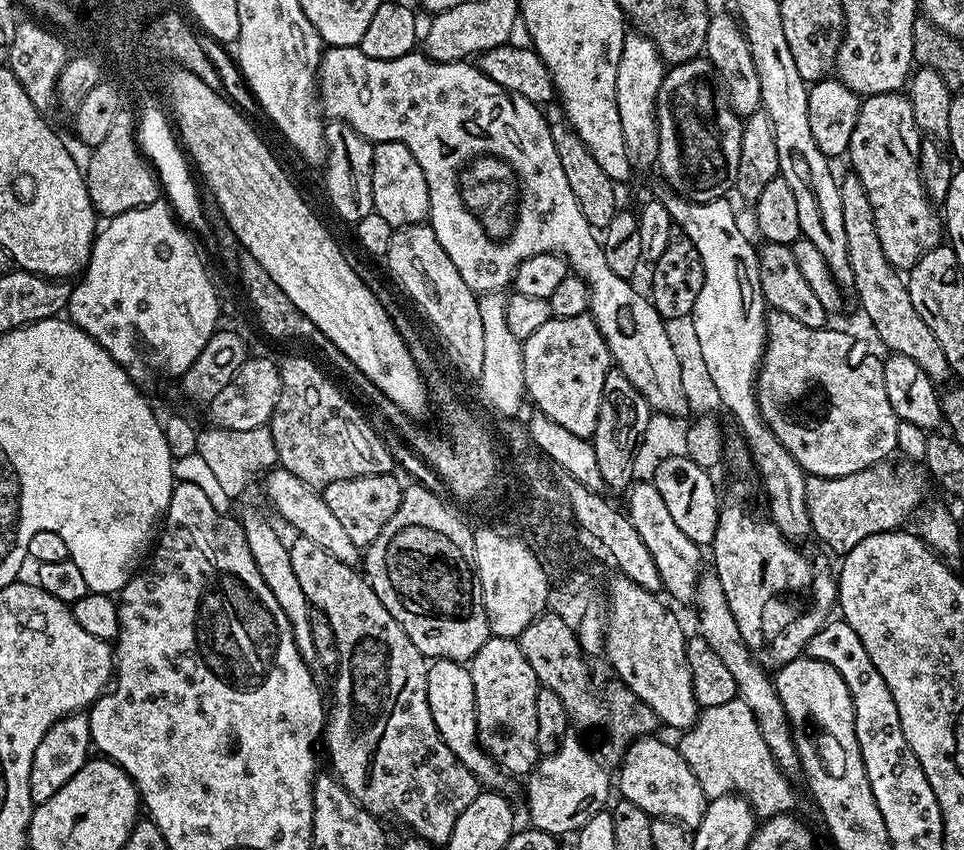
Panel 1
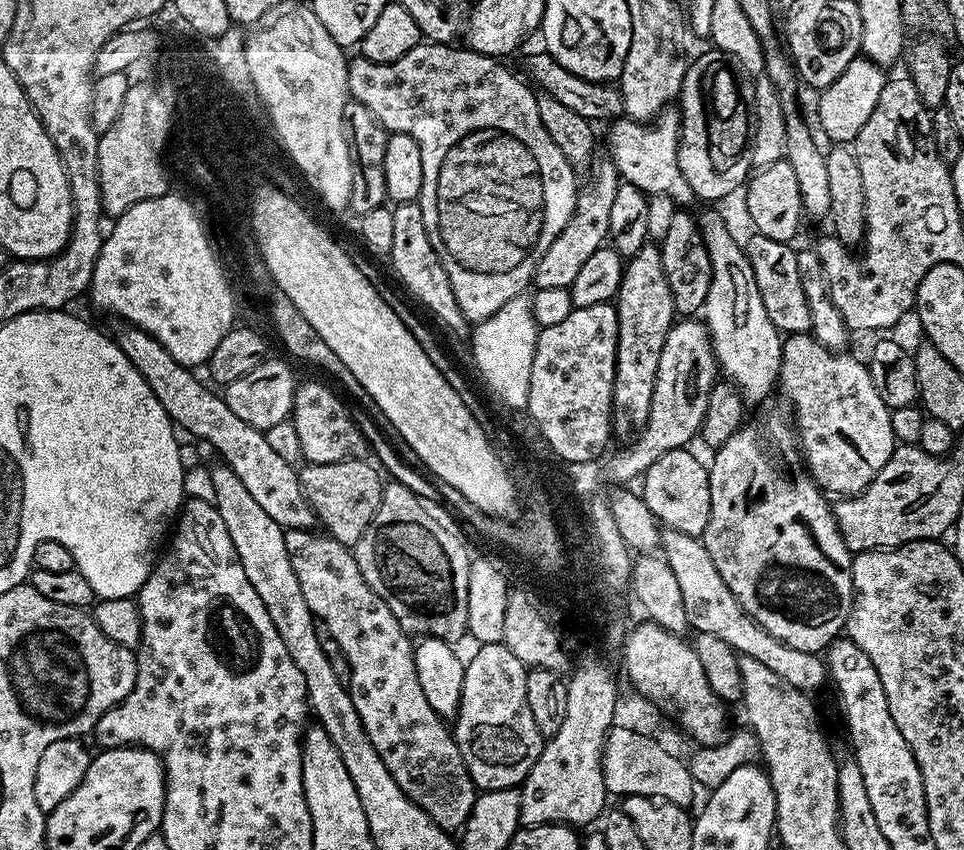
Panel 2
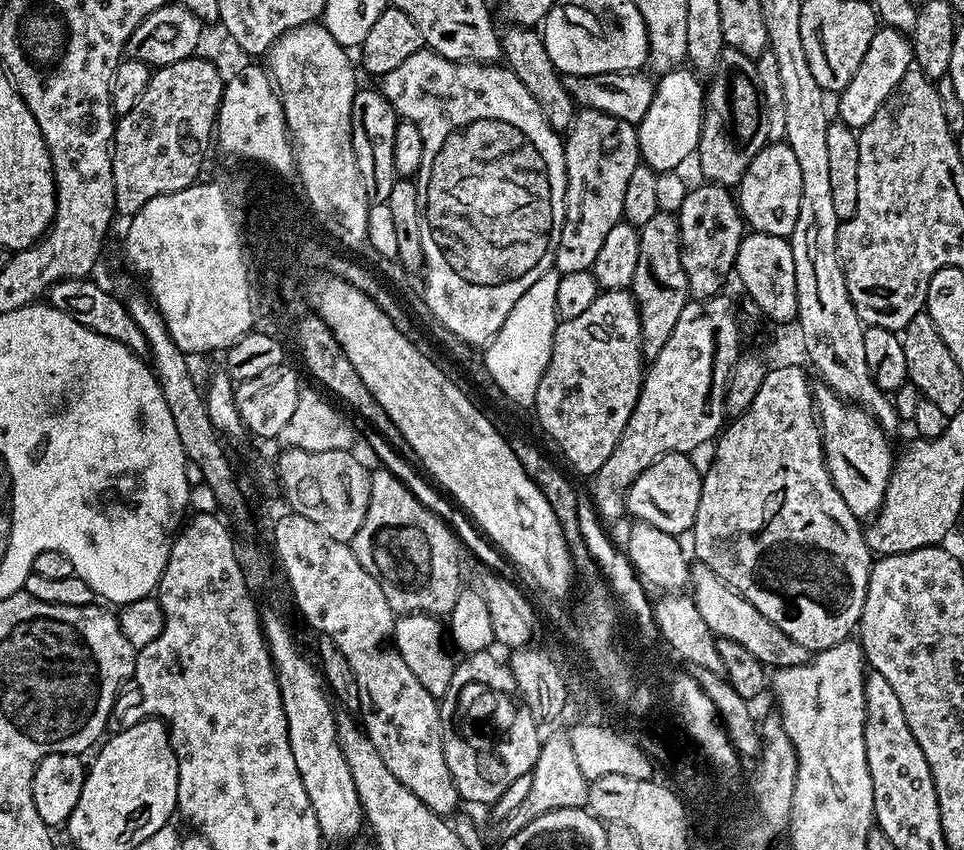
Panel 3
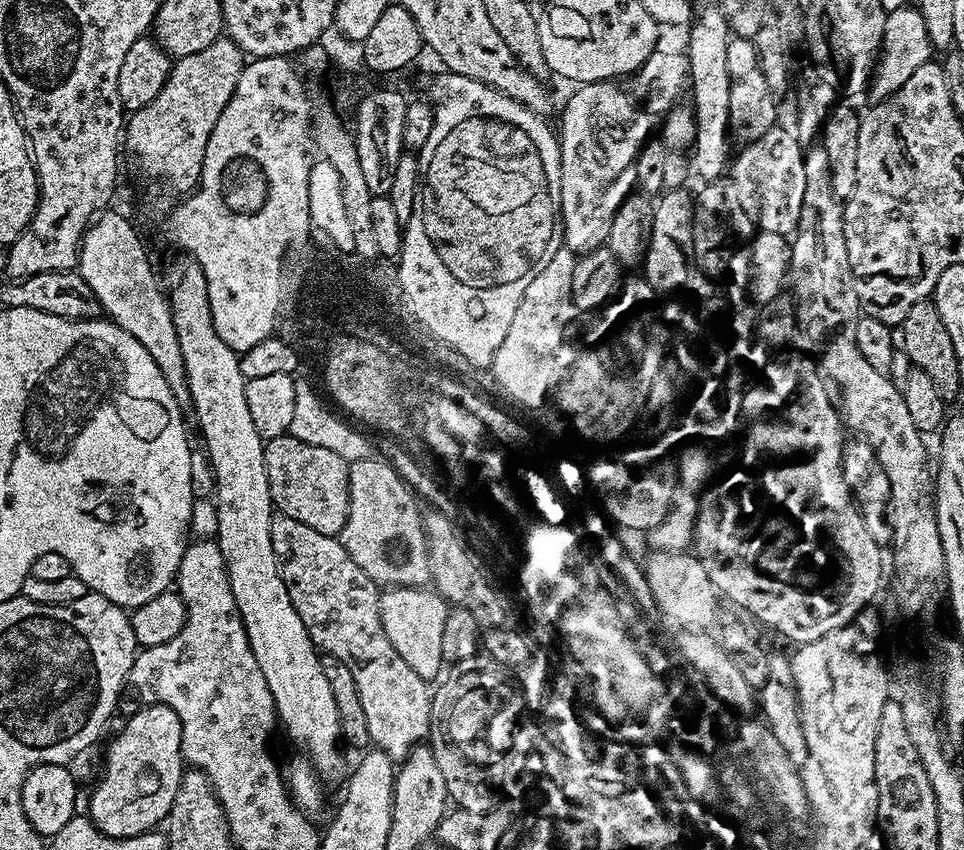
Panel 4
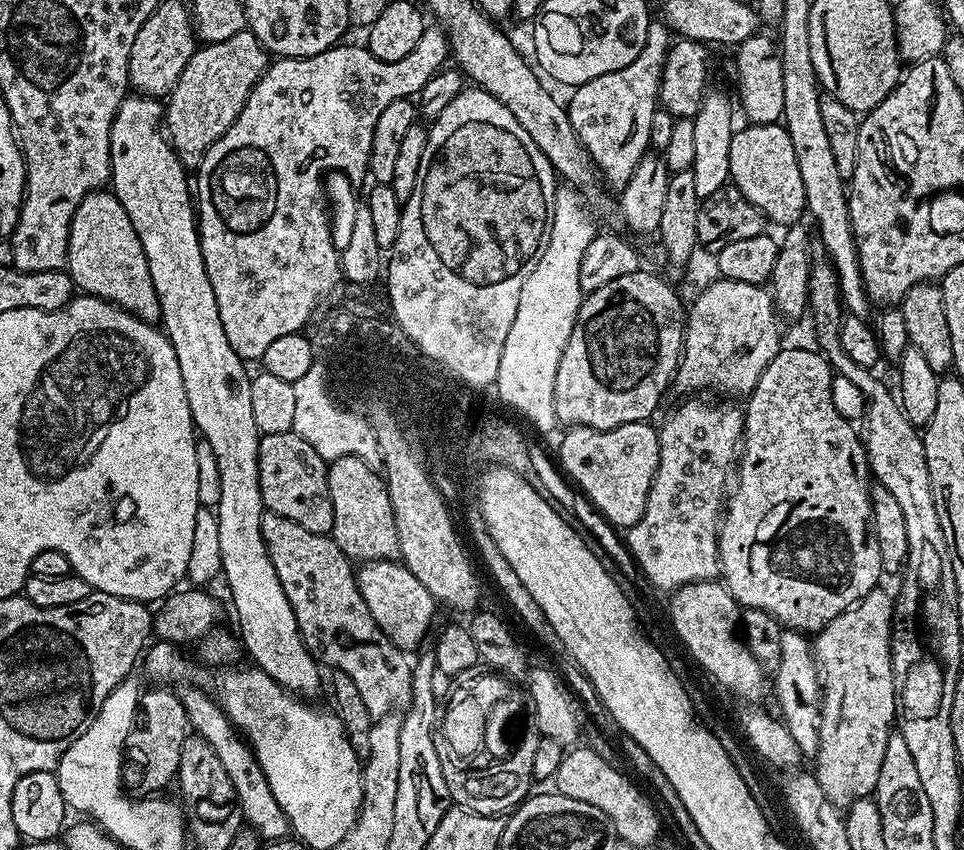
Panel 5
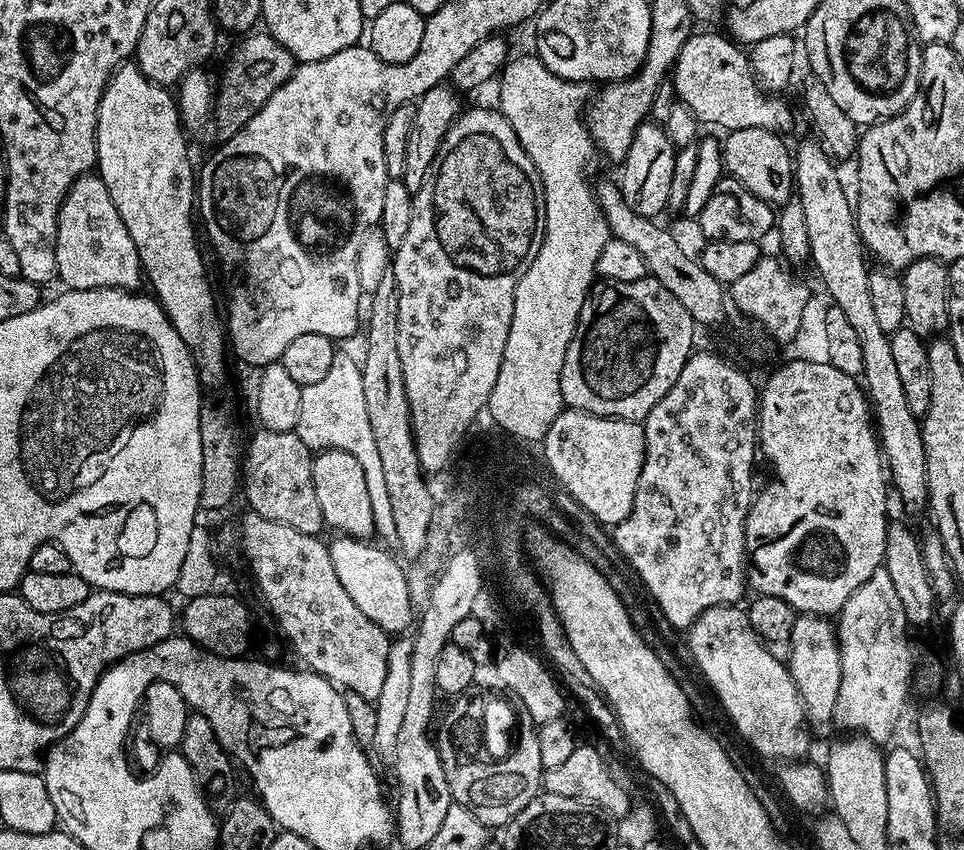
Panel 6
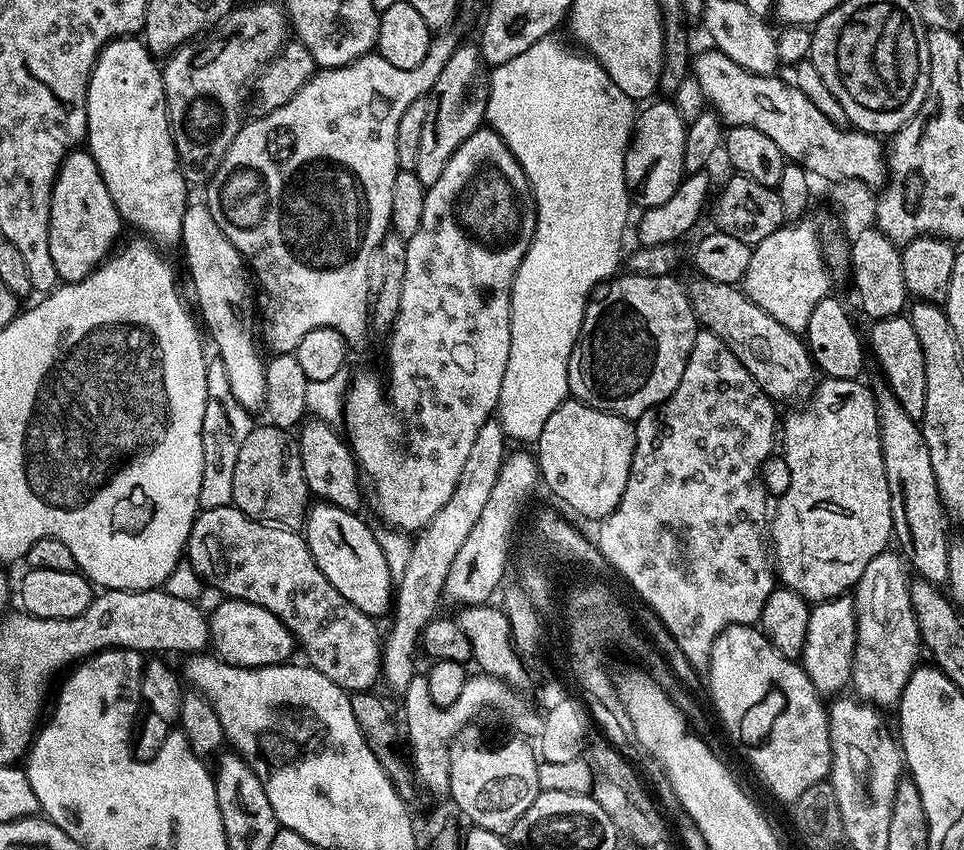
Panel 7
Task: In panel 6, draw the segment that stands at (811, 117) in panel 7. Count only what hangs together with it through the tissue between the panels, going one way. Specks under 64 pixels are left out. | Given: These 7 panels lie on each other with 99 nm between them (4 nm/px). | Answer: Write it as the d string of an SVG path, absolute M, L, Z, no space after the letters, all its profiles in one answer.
M693 31L682 46L674 65L672 81L679 103L690 106L701 125L713 124L728 132L743 128L765 128L787 133L792 124L788 104L776 94L769 94L756 79L749 53L727 35Z

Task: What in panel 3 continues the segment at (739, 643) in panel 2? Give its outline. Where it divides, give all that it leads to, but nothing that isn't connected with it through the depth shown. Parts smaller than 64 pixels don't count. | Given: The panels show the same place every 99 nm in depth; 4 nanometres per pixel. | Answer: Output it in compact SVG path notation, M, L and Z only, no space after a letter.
M699 562L691 565L690 595L698 613L702 614L703 621L716 638L742 642L742 646L746 646L746 650L750 650L750 654L754 654L754 658L758 658L758 662L762 662L769 669L809 663L810 653L806 646L802 646L802 642L794 642L794 638L778 630L778 626L770 622L770 618L758 614L751 602L743 600L727 582L714 574L714 570L710 570L710 566Z

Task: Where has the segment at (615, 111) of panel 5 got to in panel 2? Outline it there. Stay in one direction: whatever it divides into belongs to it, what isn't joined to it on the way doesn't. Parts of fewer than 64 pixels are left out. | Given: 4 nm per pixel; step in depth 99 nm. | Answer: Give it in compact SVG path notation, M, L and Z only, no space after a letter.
M597 159L587 173L588 181L579 185L576 193L576 212L566 222L562 234L542 254L542 258L534 265L534 284L536 288L558 290L559 288L571 289L574 278L578 278L578 270L586 263L586 258L594 254L594 250L605 247L609 239L610 208L614 203L615 194L622 183L620 174L612 164L611 159Z

